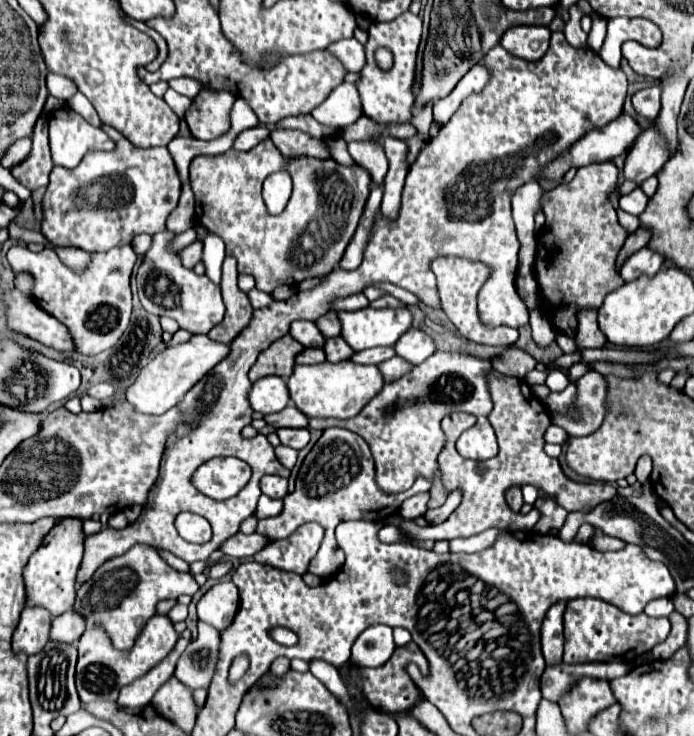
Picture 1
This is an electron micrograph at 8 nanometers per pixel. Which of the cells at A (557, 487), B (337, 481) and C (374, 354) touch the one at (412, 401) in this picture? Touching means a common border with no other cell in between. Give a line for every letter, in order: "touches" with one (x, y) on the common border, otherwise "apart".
A: touches (443, 432)
B: touches (401, 490)
C: apart

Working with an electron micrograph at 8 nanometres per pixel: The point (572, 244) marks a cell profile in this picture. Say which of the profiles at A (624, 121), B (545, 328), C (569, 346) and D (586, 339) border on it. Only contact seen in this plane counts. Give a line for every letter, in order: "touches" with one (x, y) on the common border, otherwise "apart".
A: touches (595, 163)
B: touches (547, 319)
C: touches (564, 333)
D: touches (576, 317)

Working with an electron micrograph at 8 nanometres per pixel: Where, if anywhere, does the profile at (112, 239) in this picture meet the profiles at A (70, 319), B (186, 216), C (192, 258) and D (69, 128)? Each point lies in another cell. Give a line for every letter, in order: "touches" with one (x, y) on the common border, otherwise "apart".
A: touches (110, 248)
B: touches (175, 208)
C: apart
D: touches (92, 149)

